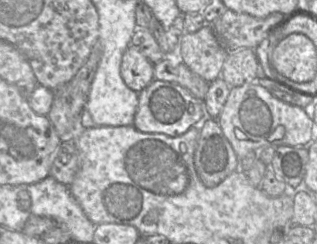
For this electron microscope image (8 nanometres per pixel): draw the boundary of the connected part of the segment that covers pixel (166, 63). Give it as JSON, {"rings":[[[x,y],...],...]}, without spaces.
{"rings":[[[176,51],[168,52],[161,61],[154,64],[154,80],[177,83],[202,100],[209,88],[209,83],[193,73]]]}

